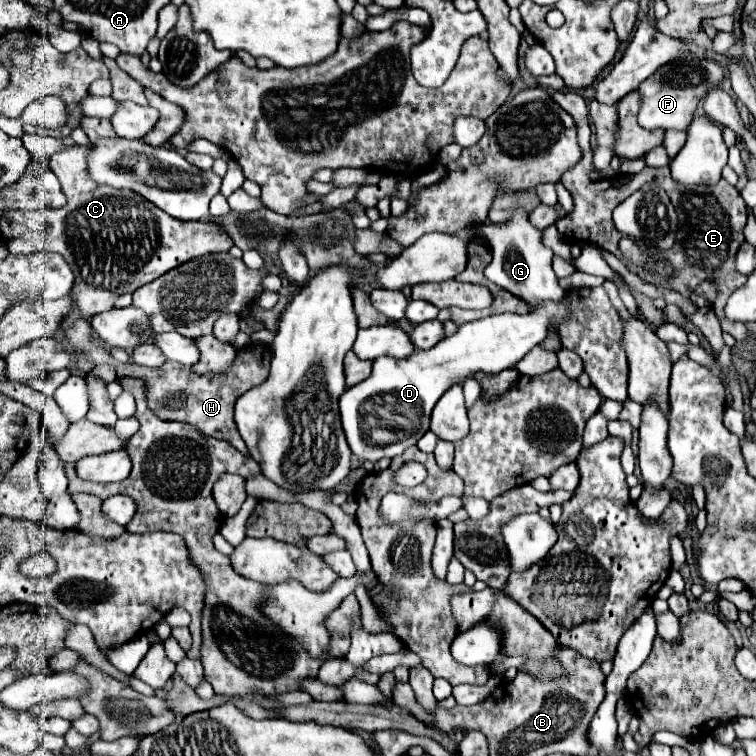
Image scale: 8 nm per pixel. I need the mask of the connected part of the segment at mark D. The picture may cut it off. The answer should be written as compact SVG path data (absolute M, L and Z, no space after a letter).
M568 296L558 304L544 302L524 316L498 314L462 324L454 336L444 338L432 350L416 350L416 354L404 360L390 356L376 358L370 376L340 396L342 426L352 454L370 462L402 454L430 430L432 408L454 382L462 382L476 370L500 372L514 368L526 352L548 336L550 328L562 324L566 312Z

